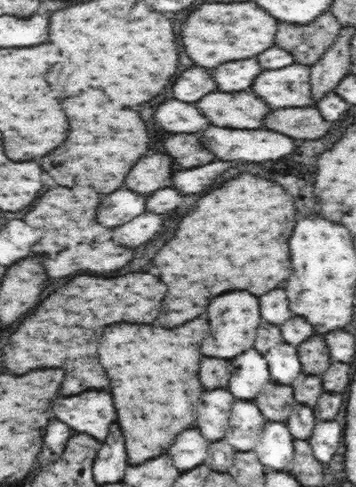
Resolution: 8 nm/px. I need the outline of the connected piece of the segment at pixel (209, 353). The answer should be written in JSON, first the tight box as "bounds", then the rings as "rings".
{"bounds":[202,291,260,359],"rings":[[[248,291],[224,293],[220,297],[214,297],[208,305],[208,321],[210,321],[212,337],[208,337],[202,343],[202,353],[206,357],[220,357],[220,359],[232,359],[240,355],[244,347],[254,345],[256,329],[260,325],[260,317],[256,315],[258,315],[258,299]]]}

